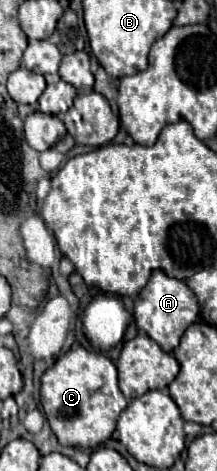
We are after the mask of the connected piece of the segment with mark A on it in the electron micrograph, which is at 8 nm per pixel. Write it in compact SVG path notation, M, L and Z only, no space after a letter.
M154 270L148 284L134 298L134 320L138 330L154 338L154 342L158 342L158 346L162 346L162 350L166 352L172 352L178 346L180 336L190 324L198 320L198 316L200 316L200 308L194 292L186 286L184 280L168 278L162 270Z

